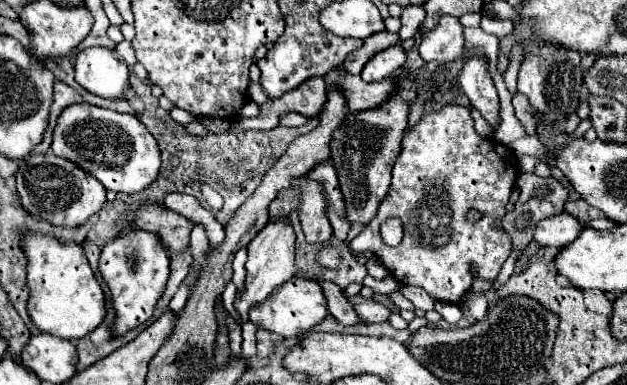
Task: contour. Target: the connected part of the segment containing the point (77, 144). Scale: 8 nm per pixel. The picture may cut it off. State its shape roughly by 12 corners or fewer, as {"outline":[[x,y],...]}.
{"outline":[[88,102],[58,116],[52,152],[136,194],[160,150],[130,114]]}

